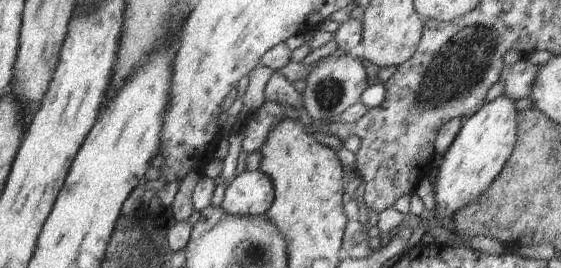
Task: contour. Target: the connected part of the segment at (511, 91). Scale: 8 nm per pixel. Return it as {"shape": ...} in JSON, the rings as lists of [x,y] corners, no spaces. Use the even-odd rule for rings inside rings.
{"shape":[[[524,59],[509,66],[504,64],[499,79],[504,84],[503,95],[513,102],[529,97],[538,68]]]}

